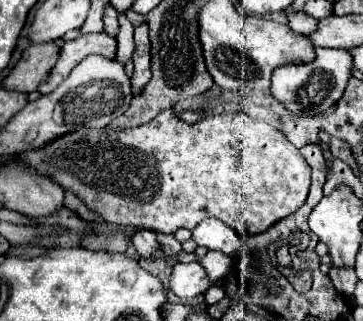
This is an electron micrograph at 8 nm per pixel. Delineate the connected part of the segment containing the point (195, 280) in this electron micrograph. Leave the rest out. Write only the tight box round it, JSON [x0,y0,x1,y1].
[170,262,210,300]

